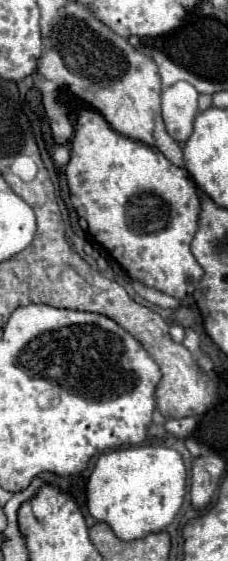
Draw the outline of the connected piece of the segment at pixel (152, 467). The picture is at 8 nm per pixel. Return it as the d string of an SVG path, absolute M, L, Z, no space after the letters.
M137 446L101 454L87 482L87 510L95 520L107 522L113 528L115 536L121 540L137 540L151 532L161 532L173 522L175 514L183 504L185 476L187 470L181 454L167 446Z

